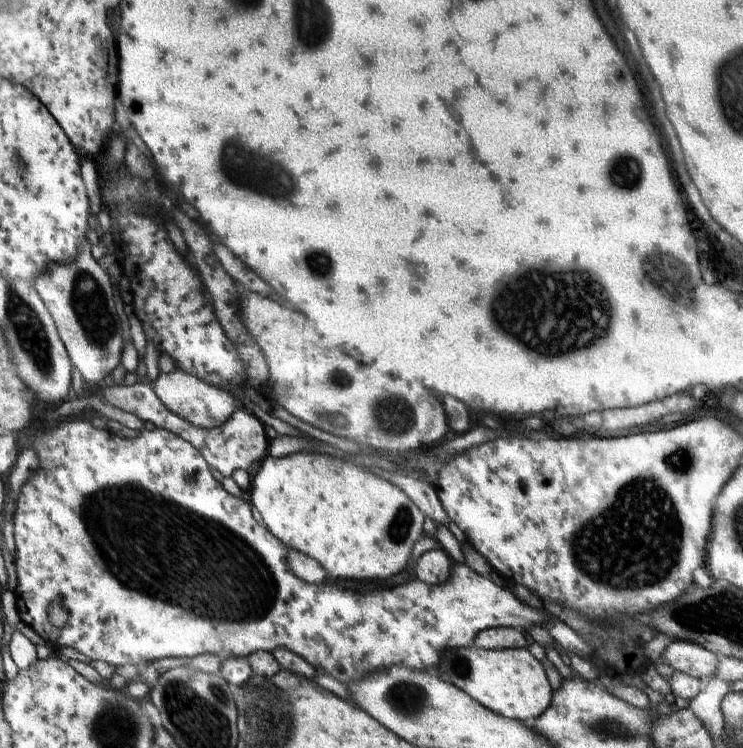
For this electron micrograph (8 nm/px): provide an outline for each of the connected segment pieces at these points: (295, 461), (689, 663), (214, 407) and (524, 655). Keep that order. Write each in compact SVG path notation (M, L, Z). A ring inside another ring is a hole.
M294 452L294 454L290 454L290 456L284 456L282 458L274 458L272 456L266 455L259 464L259 470L252 478L252 484L248 490L246 498L252 506L256 507L256 510L260 512L262 518L264 520L264 524L266 524L266 528L274 534L280 542L288 549L298 550L298 552L302 552L302 554L306 554L306 556L310 556L312 560L316 560L324 570L326 570L326 574L328 574L329 580L386 580L386 578L392 578L392 576L396 576L398 572L402 572L404 570L404 566L406 566L408 562L408 558L412 552L412 548L416 542L420 538L424 536L423 532L423 524L424 519L427 517L418 506L402 491L402 489L398 488L396 485L386 481L384 478L376 478L376 476L372 476L370 472L368 472L368 468L366 470L362 470L362 468L356 468L356 466L352 466L352 464L346 464L346 462L340 462L341 459L330 457L328 455L322 456L322 460L324 460L324 464L326 464L326 470L320 474L318 470L316 470L316 453L314 452Z
M667 641L661 660L674 670L694 678L715 677L718 656L700 644L688 641Z
M178 369L170 372L170 374L159 374L156 382L154 382L153 391L172 414L176 414L192 426L204 430L222 426L235 410L244 408L243 401L238 400L230 392L216 388L212 384L206 384L200 378Z
M476 646L472 648L452 648L446 650L442 654L440 666L435 672L442 680L457 686L462 692L466 692L478 704L482 704L484 708L496 712L500 716L529 722L529 718L538 718L548 710L548 706L552 704L552 696L554 691L548 682L548 676L541 662L536 659L528 649L502 649L502 650L486 650Z

